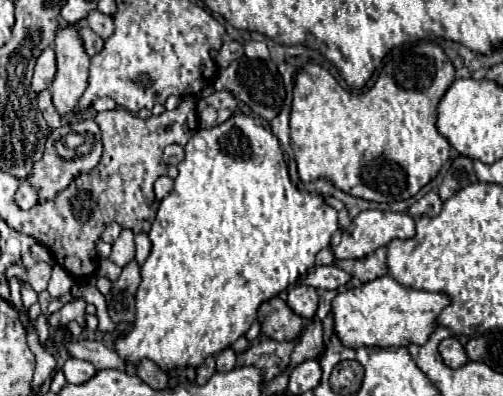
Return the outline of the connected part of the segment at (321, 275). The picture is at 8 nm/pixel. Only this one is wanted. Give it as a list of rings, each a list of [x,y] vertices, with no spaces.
[[[331,264],[331,266],[317,266],[313,270],[313,274],[311,272],[307,274],[303,284],[311,286],[311,282],[313,282],[313,286],[317,290],[337,290],[337,288],[345,286],[349,280],[351,280],[351,276],[347,276],[347,272],[343,272],[341,268],[335,268],[335,264]]]

